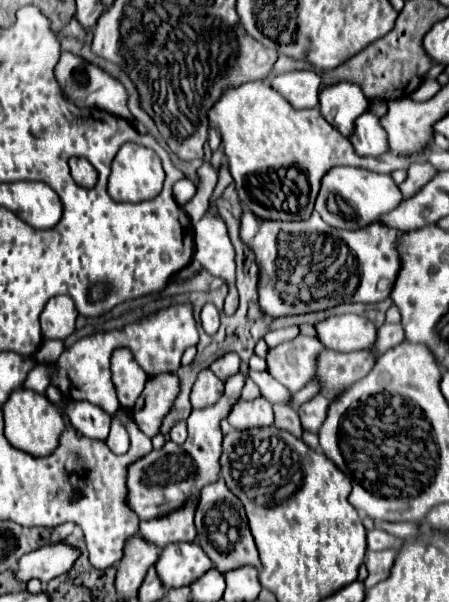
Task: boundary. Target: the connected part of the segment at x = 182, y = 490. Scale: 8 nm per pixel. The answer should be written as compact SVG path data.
M236 374L226 380L224 396L212 408L193 409L188 419L188 438L184 444L168 440L160 450L152 450L134 464L128 466L126 504L140 520L154 520L170 512L180 510L188 500L198 500L204 486L214 484L220 478L218 458L222 454L222 430L220 420L230 413L232 404L240 398L244 376Z

